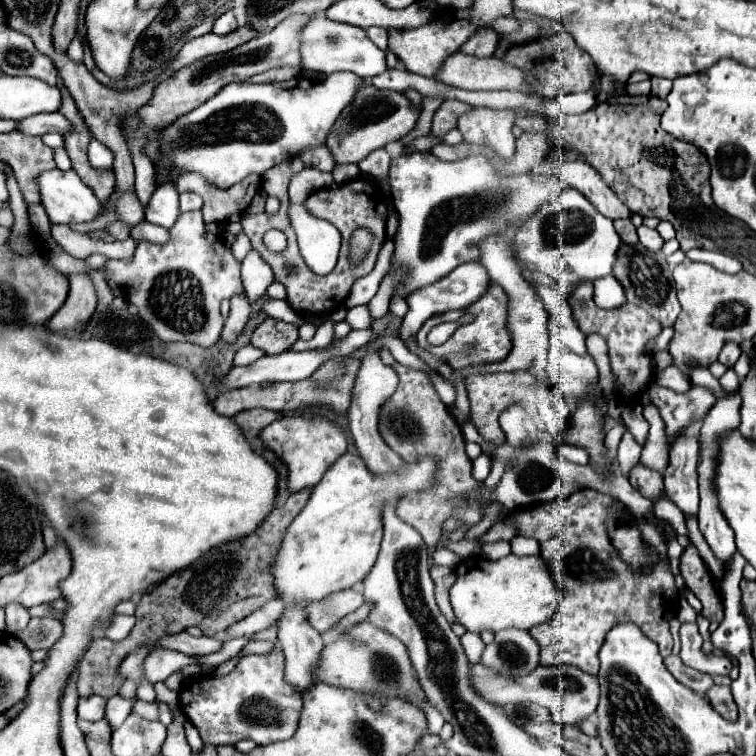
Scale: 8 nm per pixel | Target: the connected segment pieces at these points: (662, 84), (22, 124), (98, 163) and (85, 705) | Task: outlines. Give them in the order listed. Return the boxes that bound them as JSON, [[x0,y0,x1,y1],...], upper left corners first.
[[650,78,672,98],[16,112,70,136],[88,140,114,170],[78,696,106,720]]

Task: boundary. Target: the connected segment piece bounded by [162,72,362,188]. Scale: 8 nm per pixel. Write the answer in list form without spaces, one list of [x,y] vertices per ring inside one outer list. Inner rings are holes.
[[[334,72],[320,82],[298,76],[270,84],[226,84],[218,94],[162,130],[162,148],[166,154],[164,164],[178,166],[184,172],[198,172],[218,188],[230,188],[250,174],[262,176],[272,166],[300,154],[304,148],[322,146],[330,126],[334,126],[338,114],[350,104],[350,98],[354,98],[358,82],[362,82],[362,78],[356,74]]]

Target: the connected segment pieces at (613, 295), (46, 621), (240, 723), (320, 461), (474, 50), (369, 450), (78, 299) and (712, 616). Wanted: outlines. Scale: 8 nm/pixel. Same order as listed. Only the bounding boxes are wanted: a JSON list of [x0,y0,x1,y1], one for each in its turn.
[[594,274,626,308],[18,617,63,650],[180,646,302,746],[260,416,348,492],[460,30,500,58],[348,352,404,474],[46,272,96,330],[680,544,724,622]]

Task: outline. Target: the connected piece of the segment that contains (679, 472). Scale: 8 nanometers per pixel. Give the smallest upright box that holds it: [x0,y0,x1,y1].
[664,432,698,512]

